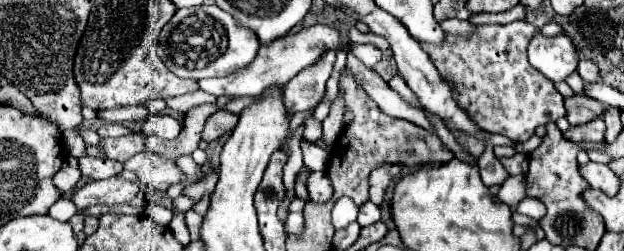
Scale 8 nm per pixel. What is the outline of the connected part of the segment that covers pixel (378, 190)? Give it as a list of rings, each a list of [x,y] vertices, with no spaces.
[[[383,164],[371,174],[371,202],[381,204],[385,198],[385,190],[389,188],[395,174],[401,174],[401,164]]]

